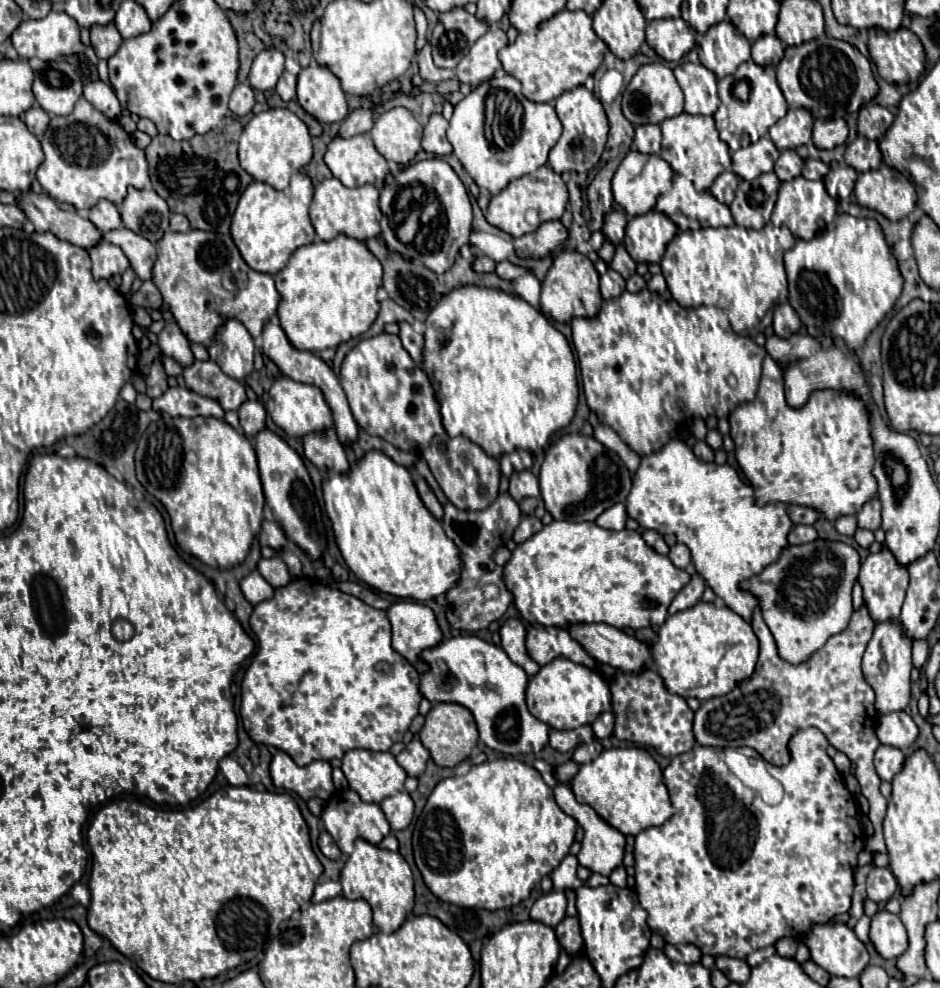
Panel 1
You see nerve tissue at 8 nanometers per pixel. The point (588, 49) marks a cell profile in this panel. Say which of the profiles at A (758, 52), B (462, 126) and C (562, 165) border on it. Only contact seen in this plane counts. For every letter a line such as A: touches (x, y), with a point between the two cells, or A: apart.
A: apart
B: touches (534, 100)
C: touches (567, 91)

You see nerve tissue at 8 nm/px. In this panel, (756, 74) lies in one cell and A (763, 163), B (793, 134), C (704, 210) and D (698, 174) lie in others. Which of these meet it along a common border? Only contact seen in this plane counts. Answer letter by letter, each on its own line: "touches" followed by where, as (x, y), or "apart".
A: touches (750, 143)
B: touches (776, 120)
C: apart
D: touches (719, 135)

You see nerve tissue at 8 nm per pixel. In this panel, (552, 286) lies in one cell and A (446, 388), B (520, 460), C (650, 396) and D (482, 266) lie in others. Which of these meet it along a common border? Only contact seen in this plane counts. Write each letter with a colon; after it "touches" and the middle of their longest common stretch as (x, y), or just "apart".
A: touches (547, 317)
B: apart
C: touches (585, 317)
D: apart

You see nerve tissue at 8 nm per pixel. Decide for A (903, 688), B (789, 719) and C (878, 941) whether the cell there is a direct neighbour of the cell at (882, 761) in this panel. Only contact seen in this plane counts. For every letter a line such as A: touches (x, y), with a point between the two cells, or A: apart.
A: apart
B: touches (873, 764)
C: apart

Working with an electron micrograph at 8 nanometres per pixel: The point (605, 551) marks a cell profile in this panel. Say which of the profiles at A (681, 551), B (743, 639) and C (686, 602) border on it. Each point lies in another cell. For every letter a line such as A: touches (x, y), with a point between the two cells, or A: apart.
A: touches (677, 566)
B: touches (663, 622)
C: touches (677, 593)

